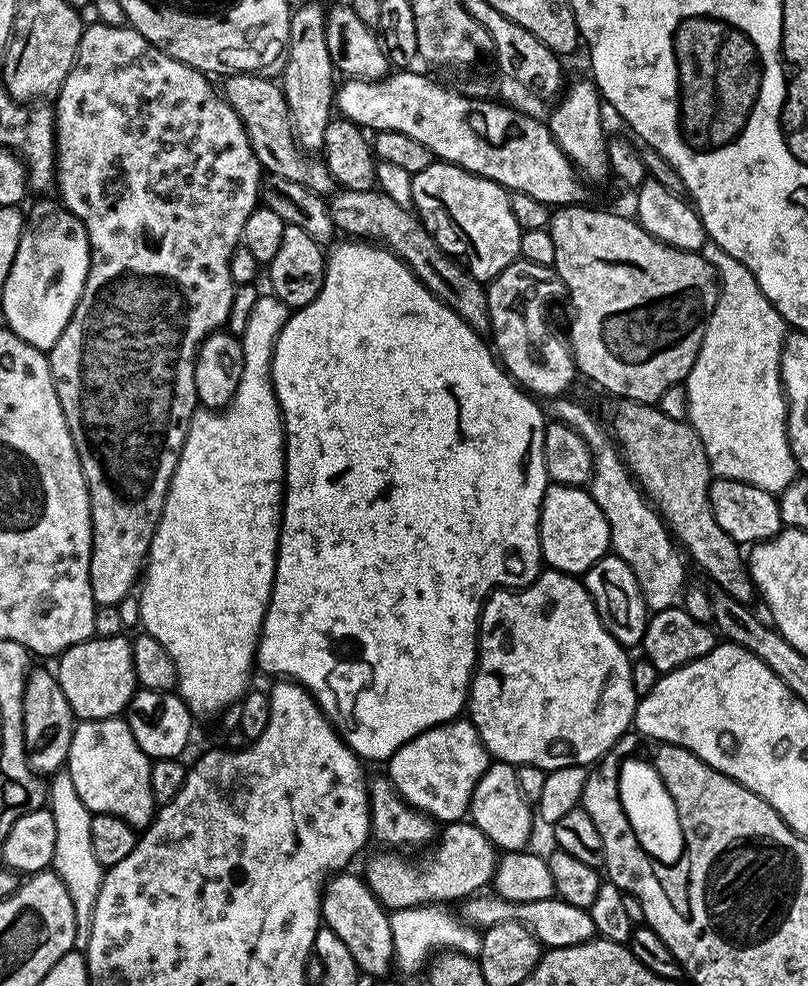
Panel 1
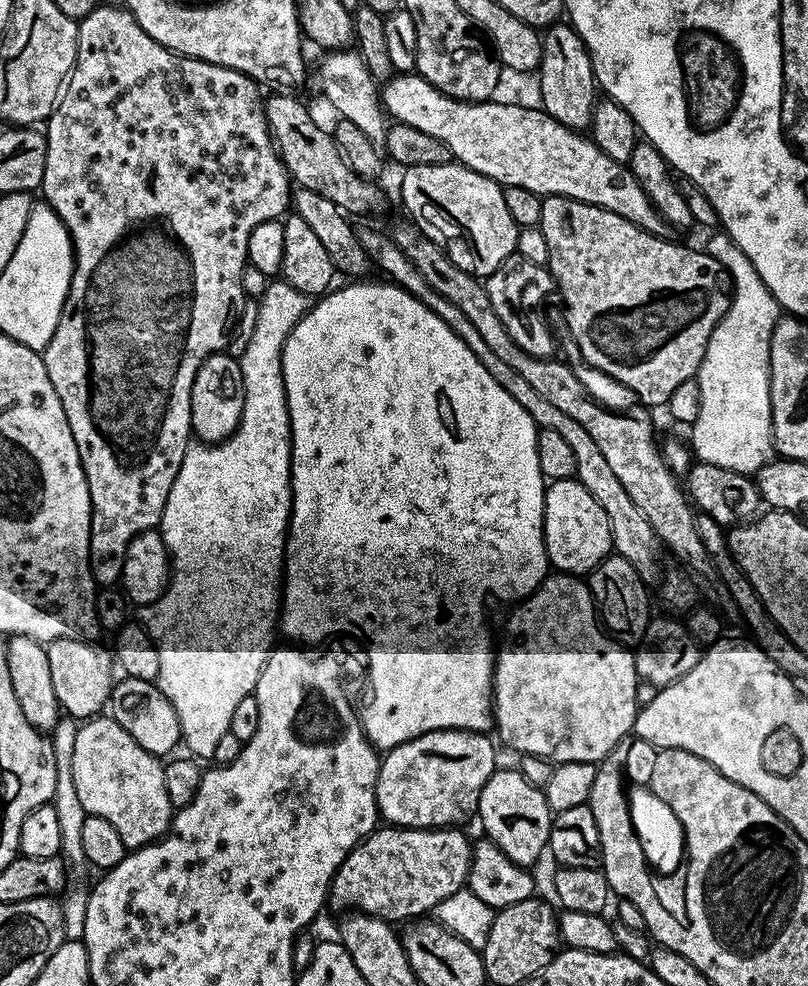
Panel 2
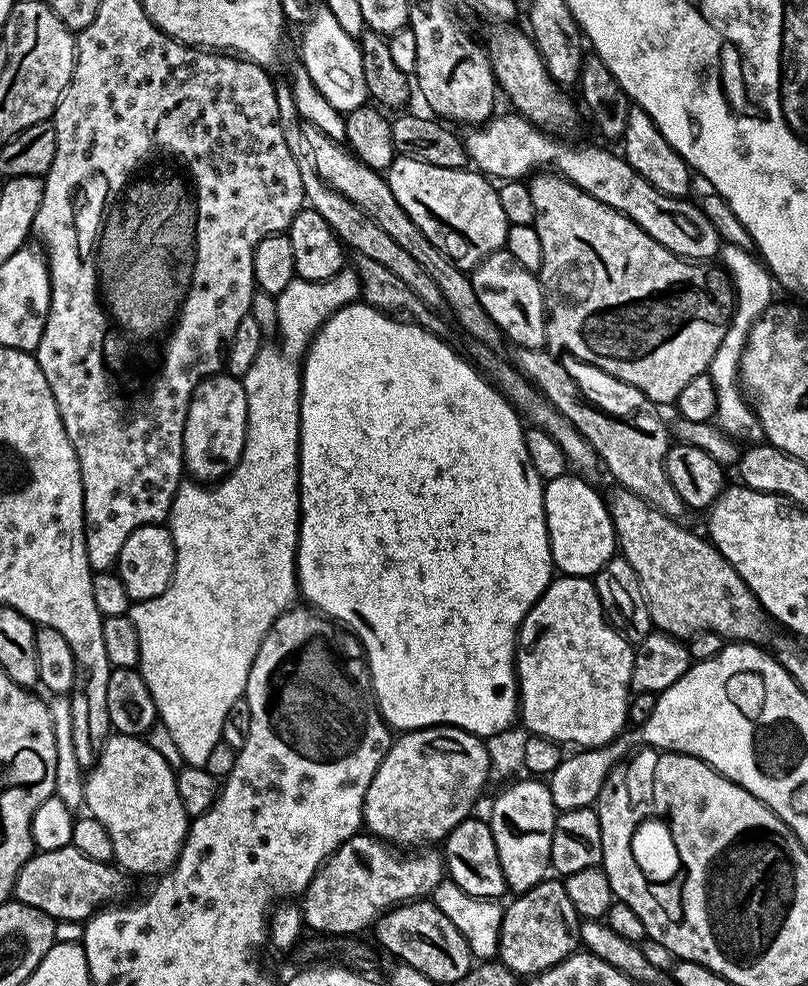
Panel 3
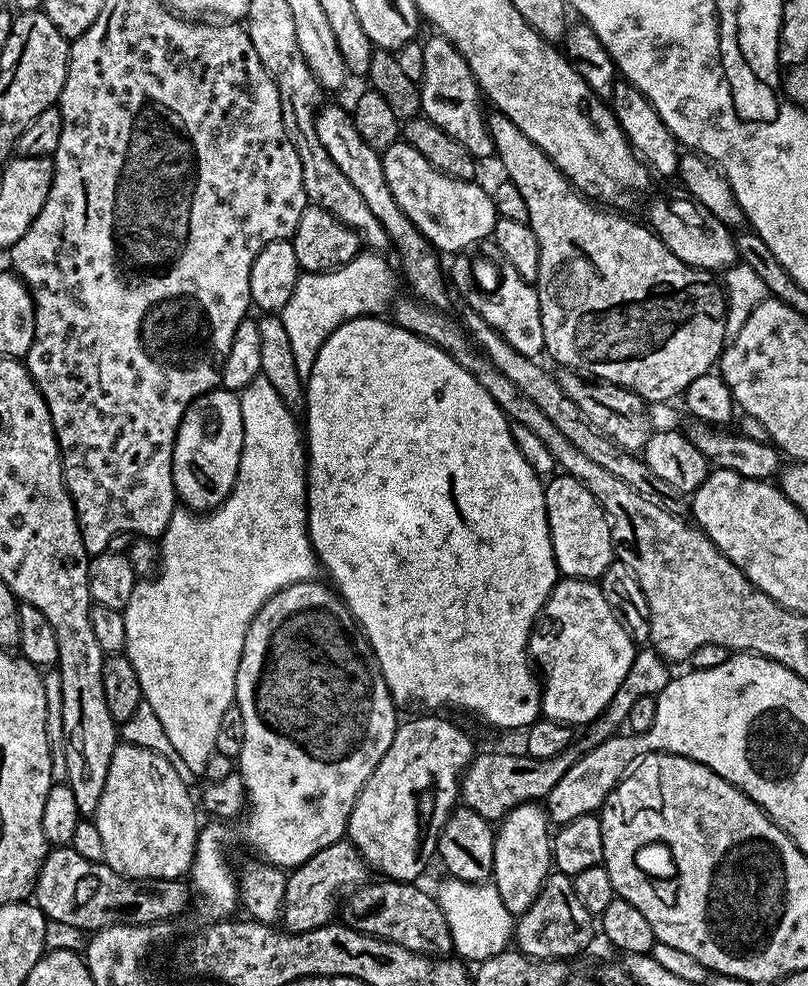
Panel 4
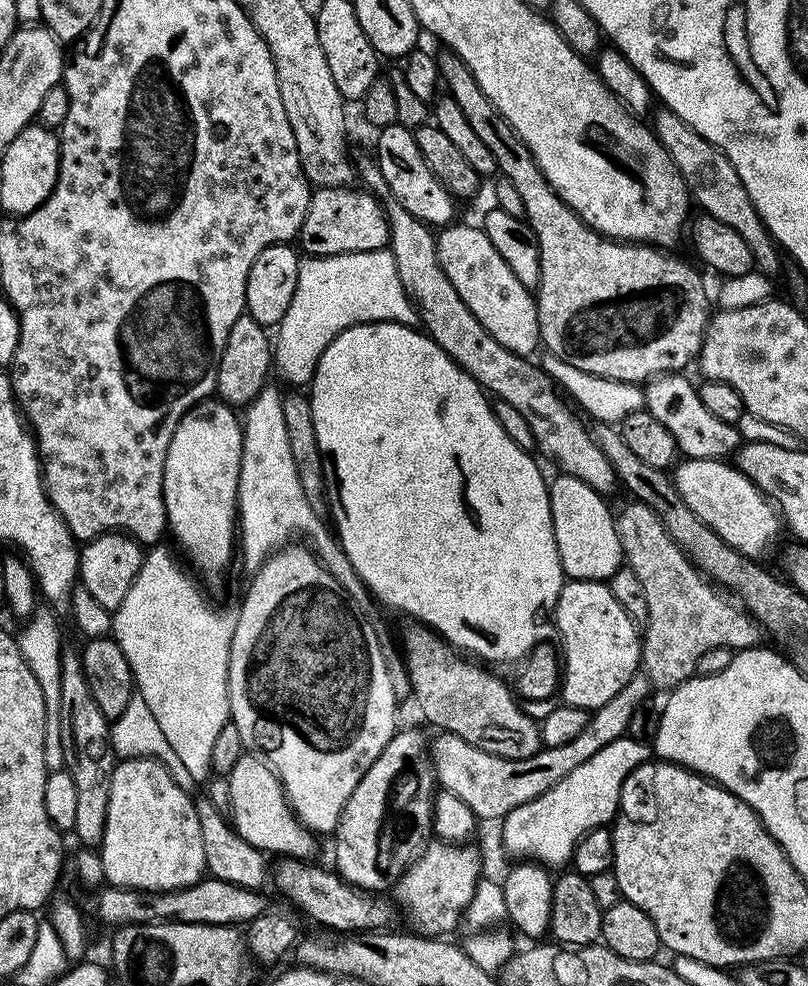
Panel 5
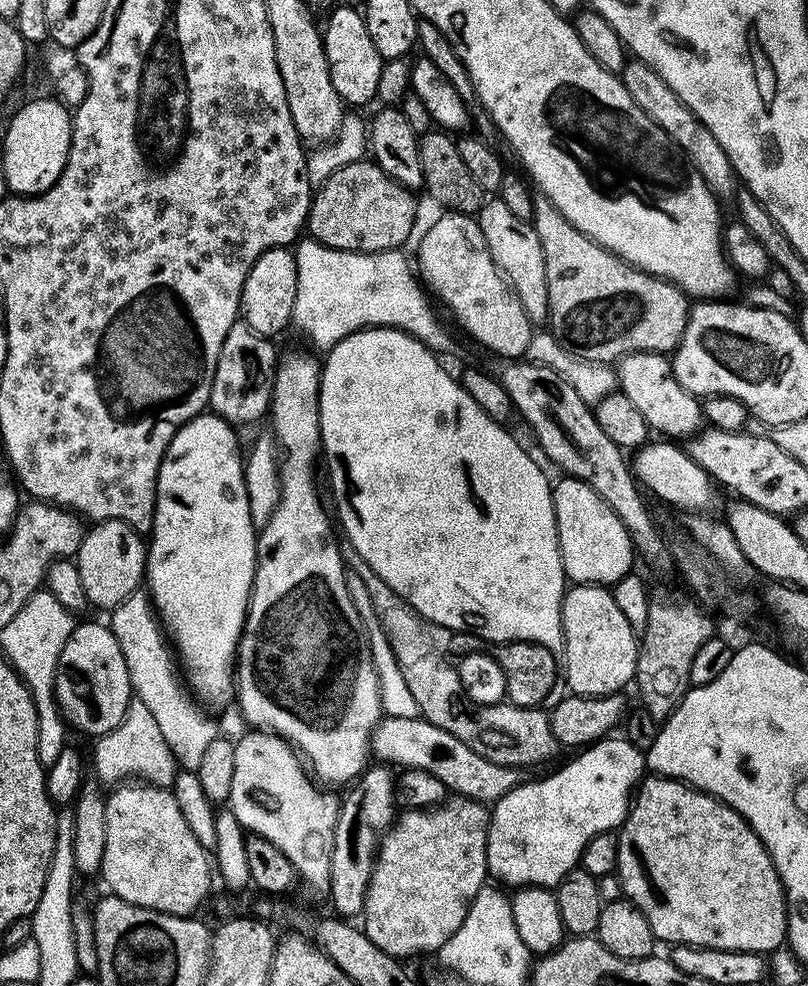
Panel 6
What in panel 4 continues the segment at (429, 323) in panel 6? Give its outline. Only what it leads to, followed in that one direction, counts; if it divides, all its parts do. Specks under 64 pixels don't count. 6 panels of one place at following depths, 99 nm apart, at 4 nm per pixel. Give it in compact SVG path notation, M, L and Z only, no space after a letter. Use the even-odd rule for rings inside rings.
M364 250L341 268L334 268L330 272L306 272L298 278L294 286L294 294L290 294L290 302L286 302L280 317L290 339L296 370L303 380L306 380L312 372L318 350L323 346L324 339L334 334L336 328L351 320L358 320L362 316L379 317L391 309L393 301L398 296L396 276L392 273L391 266L380 256L383 255L379 251Z

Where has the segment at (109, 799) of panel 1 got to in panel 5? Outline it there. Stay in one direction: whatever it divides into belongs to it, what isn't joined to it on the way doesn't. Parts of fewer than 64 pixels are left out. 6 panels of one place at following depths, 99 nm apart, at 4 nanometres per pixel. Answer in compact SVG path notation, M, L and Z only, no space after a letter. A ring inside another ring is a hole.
M137 758L135 760L120 760L116 765L114 774L110 778L110 802L106 810L106 830L102 842L98 846L102 858L102 870L104 879L109 885L117 888L137 888L143 892L169 892L196 884L205 875L206 850L202 850L202 826L198 826L198 814L196 813L196 800L170 774L164 769L163 764L151 758Z

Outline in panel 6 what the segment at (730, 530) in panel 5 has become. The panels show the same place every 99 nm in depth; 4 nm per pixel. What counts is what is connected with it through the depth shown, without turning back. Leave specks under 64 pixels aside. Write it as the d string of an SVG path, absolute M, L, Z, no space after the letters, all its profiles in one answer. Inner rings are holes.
M664 438L657 441L657 444L649 442L643 448L635 449L633 456L636 457L631 457L630 467L637 481L645 489L648 487L658 499L676 508L685 508L685 513L700 514L708 510L717 492L712 477L706 474L706 470L702 470L702 466L698 466L698 462L694 462L694 458L688 456L681 445L680 448L676 445L679 443Z

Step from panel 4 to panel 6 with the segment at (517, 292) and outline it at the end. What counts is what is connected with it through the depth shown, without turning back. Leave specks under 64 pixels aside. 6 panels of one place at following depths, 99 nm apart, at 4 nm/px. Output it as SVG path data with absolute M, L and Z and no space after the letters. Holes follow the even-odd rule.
M445 211L424 232L420 240L420 249L416 256L424 267L423 279L432 283L431 291L440 295L440 300L456 315L456 320L485 348L496 356L504 358L520 358L525 355L527 344L534 333L534 325L529 320L526 310L522 310L522 302L512 291L512 285L500 275L495 262L490 258L490 250L486 246L486 238L482 238L479 219L463 212Z

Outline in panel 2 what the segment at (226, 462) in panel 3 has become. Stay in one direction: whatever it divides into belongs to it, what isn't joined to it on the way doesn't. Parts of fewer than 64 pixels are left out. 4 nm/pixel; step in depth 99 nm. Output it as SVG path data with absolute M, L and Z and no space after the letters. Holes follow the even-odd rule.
M227 351L215 352L202 362L190 394L190 418L195 439L205 444L218 444L232 436L240 424L243 409L244 379L240 361Z

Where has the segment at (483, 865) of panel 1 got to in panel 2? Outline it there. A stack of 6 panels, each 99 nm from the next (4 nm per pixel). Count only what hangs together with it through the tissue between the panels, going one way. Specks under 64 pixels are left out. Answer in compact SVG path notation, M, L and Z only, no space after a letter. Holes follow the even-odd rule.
M380 826L375 832L369 834L365 840L360 841L358 846L354 846L348 852L348 856L342 862L342 866L338 866L338 870L334 874L330 885L330 904L336 908L348 908L344 910L355 910L364 912L368 916L376 916L379 920L389 922L397 922L396 920L404 920L403 922L412 922L417 918L423 917L423 912L431 913L438 906L438 902L442 902L446 898L450 898L455 892L461 891L468 883L468 871L470 870L470 862L472 861L472 845L471 839L460 833L459 827L450 828L397 828L395 826Z

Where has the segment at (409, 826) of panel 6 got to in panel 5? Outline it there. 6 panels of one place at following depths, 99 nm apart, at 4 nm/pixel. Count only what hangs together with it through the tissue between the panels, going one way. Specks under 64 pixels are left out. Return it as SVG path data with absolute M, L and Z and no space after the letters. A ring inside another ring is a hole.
M432 842L394 885L395 903L408 911L417 933L422 936L447 937L456 927L461 927L464 912L474 896L476 884L482 879L480 856L472 846L457 846Z

